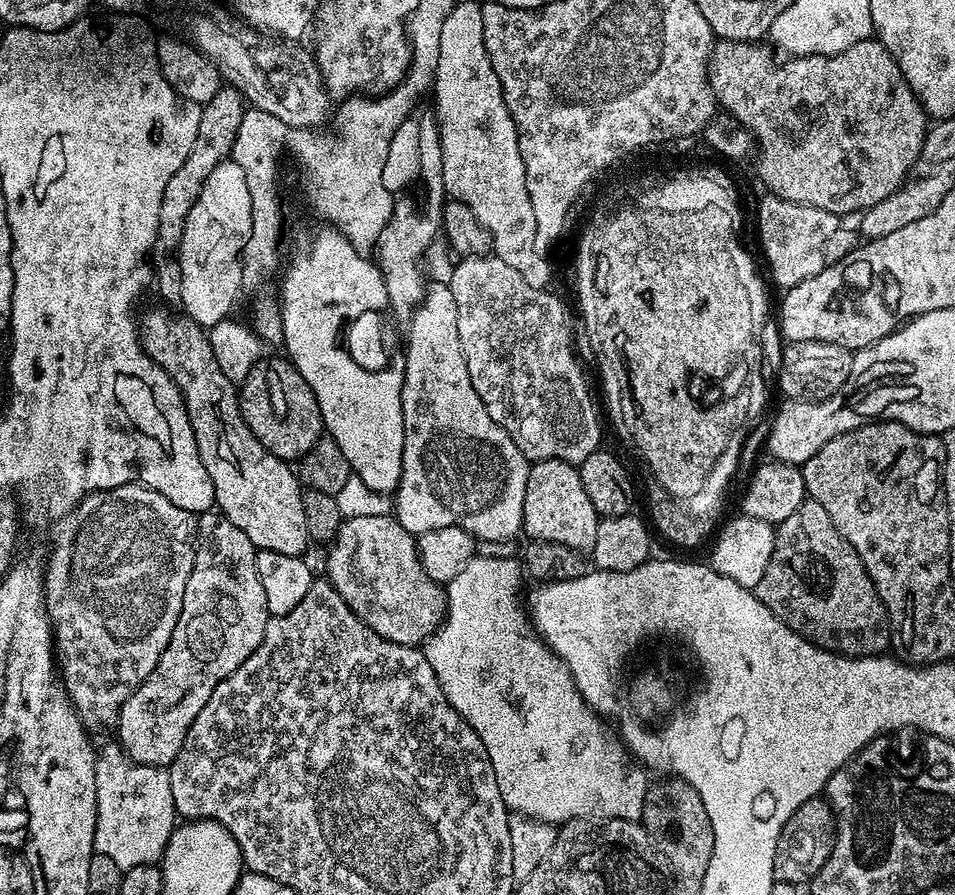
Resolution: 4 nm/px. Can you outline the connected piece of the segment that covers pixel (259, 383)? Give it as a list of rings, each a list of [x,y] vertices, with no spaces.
[[[269,355],[254,365],[239,385],[240,413],[246,426],[279,460],[299,462],[325,435],[320,407],[291,360]]]

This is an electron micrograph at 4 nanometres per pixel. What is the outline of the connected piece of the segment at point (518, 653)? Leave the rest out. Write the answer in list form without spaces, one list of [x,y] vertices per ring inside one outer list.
[[[483,554],[472,556],[470,562],[466,562],[466,566],[462,566],[458,578],[454,578],[446,585],[444,621],[423,645],[424,656],[430,662],[431,668],[434,669],[434,674],[438,678],[438,686],[442,686],[442,694],[446,694],[450,706],[454,706],[454,710],[458,710],[458,714],[474,730],[474,734],[478,734],[478,738],[482,740],[482,746],[486,746],[486,754],[490,754],[490,766],[494,766],[494,778],[498,778],[498,794],[502,794],[504,805],[509,810],[553,826],[581,818],[639,821],[648,793],[649,773],[637,763],[632,753],[624,747],[624,741],[620,739],[619,735],[585,702],[568,667],[536,635],[533,625],[526,615],[525,605],[522,600],[516,597],[516,591],[520,588],[520,579],[525,579],[525,576],[526,573],[521,561],[517,557],[515,560],[512,556],[483,556]]]

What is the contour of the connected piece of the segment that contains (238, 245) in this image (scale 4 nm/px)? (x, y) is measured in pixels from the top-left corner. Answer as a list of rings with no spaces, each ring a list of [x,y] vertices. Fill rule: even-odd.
[[[231,158],[221,162],[206,178],[206,186],[202,186],[202,194],[198,194],[198,202],[194,202],[194,210],[190,210],[190,218],[186,218],[186,230],[182,234],[182,246],[180,247],[180,265],[182,266],[182,294],[180,295],[179,307],[183,315],[189,316],[195,324],[200,325],[205,330],[215,329],[217,325],[225,323],[232,312],[232,307],[236,304],[236,299],[242,296],[242,266],[240,265],[240,255],[246,246],[246,238],[250,238],[250,190],[246,187],[246,174],[242,174],[242,166],[238,166]]]

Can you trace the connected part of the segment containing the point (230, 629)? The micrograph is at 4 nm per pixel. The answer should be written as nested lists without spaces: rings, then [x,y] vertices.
[[[209,510],[199,513],[194,537],[194,551],[196,557],[190,570],[190,578],[186,582],[186,594],[182,594],[182,610],[178,622],[174,626],[174,634],[170,638],[166,650],[158,658],[158,666],[154,666],[154,670],[150,670],[146,682],[142,682],[142,686],[138,686],[138,690],[134,690],[134,694],[130,694],[130,698],[126,698],[126,702],[122,706],[122,714],[114,729],[115,735],[120,735],[118,743],[123,752],[135,763],[149,764],[165,769],[171,766],[174,758],[178,758],[178,750],[182,750],[182,742],[186,742],[186,734],[190,730],[194,718],[198,718],[198,714],[202,714],[202,706],[206,706],[206,702],[210,702],[210,694],[214,694],[218,682],[222,682],[227,676],[234,674],[234,670],[238,670],[238,666],[242,666],[242,662],[246,662],[246,658],[250,658],[250,654],[254,654],[254,650],[258,650],[258,646],[266,634],[266,626],[270,619],[266,606],[266,590],[262,590],[262,578],[258,578],[258,566],[256,565],[258,550],[250,542],[250,538],[246,538],[246,534],[242,534],[242,530],[238,530],[238,526],[234,526],[234,522],[221,516],[219,511]]]

